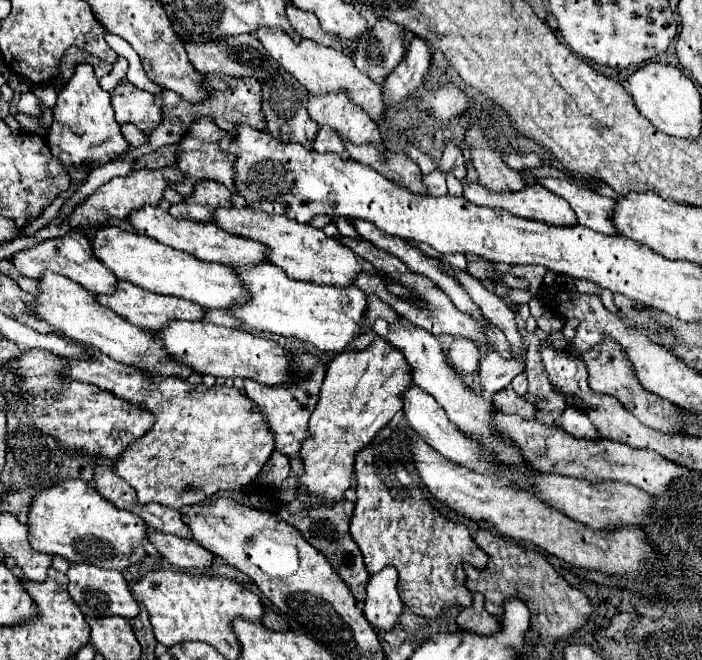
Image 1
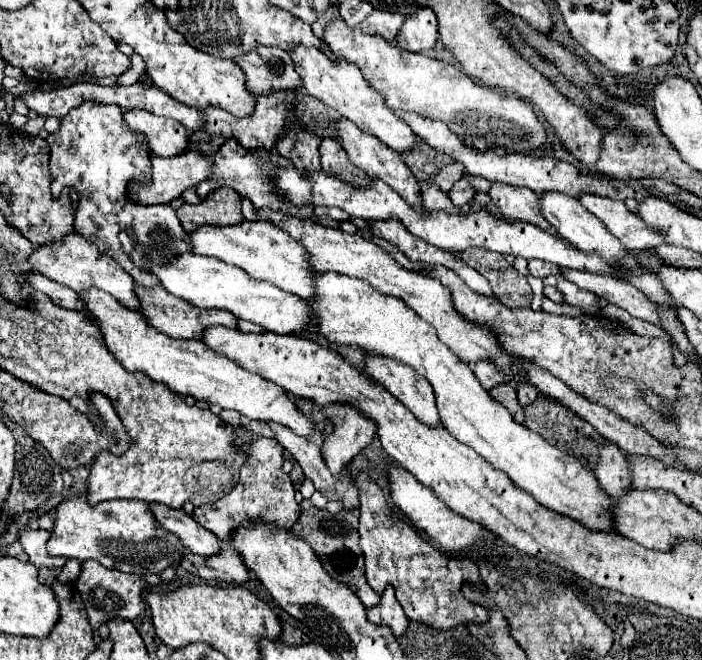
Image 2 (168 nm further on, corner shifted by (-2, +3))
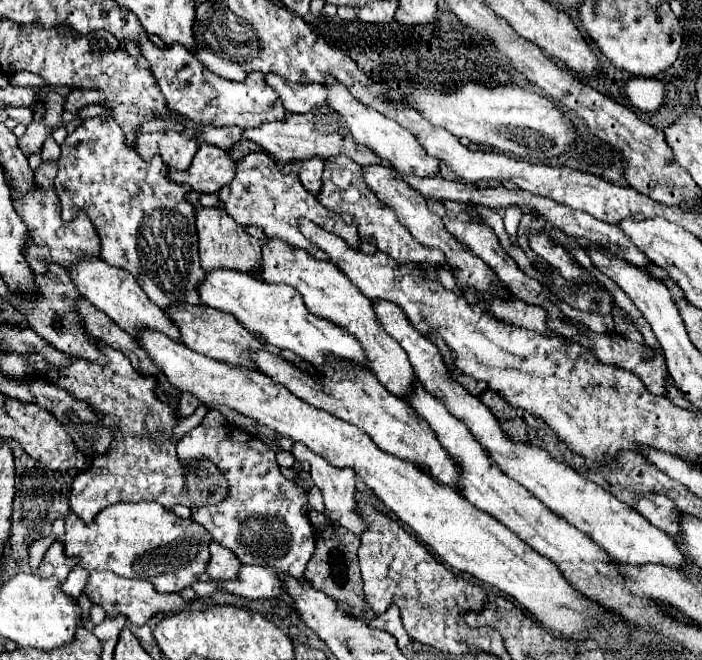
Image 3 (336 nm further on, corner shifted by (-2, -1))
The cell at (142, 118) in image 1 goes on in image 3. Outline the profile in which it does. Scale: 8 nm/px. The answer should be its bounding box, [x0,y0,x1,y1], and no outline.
[136,131,198,171]

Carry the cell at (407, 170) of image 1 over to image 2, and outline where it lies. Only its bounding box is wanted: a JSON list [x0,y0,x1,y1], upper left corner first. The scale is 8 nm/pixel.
[420,181,456,213]

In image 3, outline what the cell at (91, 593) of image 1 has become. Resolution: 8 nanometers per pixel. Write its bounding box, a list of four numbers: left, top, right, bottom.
[86,571,190,625]

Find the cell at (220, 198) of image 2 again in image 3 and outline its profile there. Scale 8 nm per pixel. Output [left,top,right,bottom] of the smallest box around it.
[196,209,262,279]

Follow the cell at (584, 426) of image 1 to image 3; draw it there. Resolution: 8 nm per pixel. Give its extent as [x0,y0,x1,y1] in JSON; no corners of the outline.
[634,495,684,537]

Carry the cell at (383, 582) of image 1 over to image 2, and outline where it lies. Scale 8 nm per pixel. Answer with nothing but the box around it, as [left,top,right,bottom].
[366,585,408,637]

